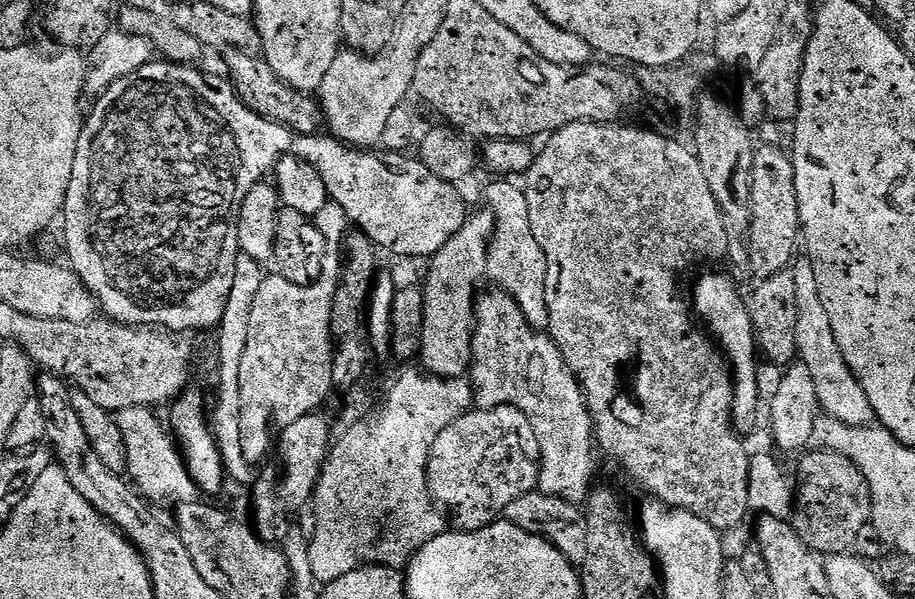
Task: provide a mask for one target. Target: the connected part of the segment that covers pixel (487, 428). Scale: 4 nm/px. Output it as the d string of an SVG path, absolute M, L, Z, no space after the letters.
M499 404L496 408L481 407L468 412L462 418L450 422L450 426L446 426L446 430L434 438L434 446L428 455L428 490L432 493L433 501L446 513L455 531L482 530L501 519L515 499L522 498L527 492L537 491L540 466L533 449L531 452L524 441L524 432L526 436L531 430L530 422L517 408Z

